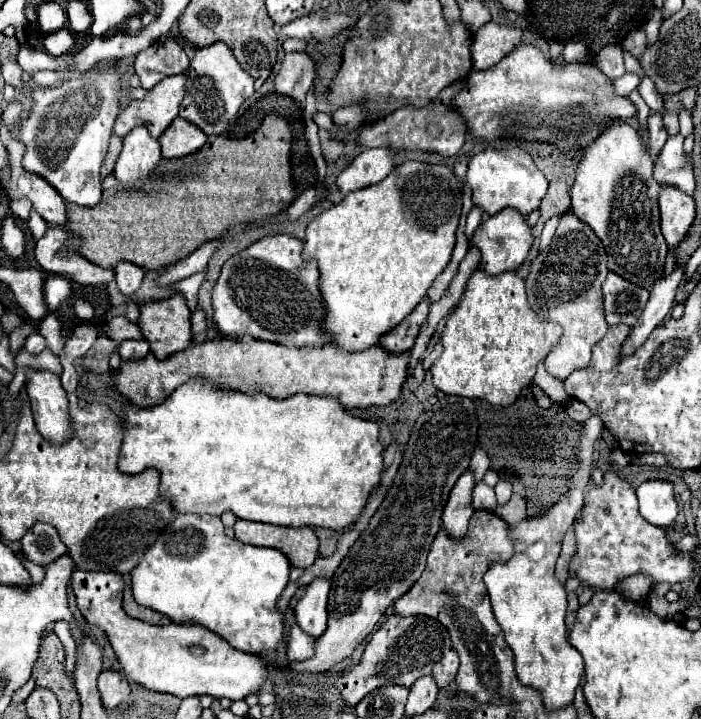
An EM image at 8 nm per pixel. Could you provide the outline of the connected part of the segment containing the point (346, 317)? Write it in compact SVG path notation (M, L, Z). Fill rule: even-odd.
M407 160L379 184L349 192L339 204L323 210L307 224L303 258L305 262L317 262L319 268L317 282L325 308L321 336L329 338L329 346L361 352L379 344L383 334L393 330L413 312L437 274L443 272L455 246L463 190L463 184L459 184L459 190L447 190L451 186L445 182L445 168L423 168L423 162Z

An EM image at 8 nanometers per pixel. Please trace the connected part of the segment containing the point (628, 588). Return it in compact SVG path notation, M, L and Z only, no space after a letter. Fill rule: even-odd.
M635 574L635 576L619 582L615 586L615 592L621 594L625 600L643 600L649 594L649 590L651 590L649 584L651 582L643 574Z

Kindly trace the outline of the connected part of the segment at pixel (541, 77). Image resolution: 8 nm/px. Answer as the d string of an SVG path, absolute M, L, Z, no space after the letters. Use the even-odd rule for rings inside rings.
M519 46L501 62L497 62L493 68L473 70L467 80L469 80L467 88L453 98L453 108L465 114L467 128L483 140L497 140L497 138L541 140L559 146L561 152L569 150L575 152L591 144L601 134L601 128L609 118L629 120L635 114L633 102L629 98L615 96L611 80L605 74L585 64L555 66L549 60L545 60L535 46Z

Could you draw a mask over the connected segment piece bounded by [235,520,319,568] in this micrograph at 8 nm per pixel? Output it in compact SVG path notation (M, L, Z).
M249 520L235 522L235 538L243 544L267 546L281 550L295 568L307 568L317 558L319 540L307 526L303 528L281 528L273 524L257 524Z

